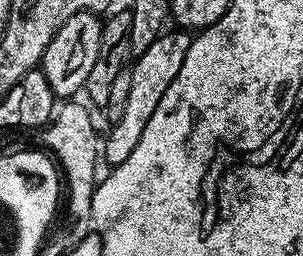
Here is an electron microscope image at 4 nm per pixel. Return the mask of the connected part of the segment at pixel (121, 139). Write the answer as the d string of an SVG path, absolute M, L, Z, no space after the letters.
M170 29L159 35L148 49L144 49L132 63L132 90L128 93L128 105L124 105L124 117L109 128L110 136L104 139L104 159L113 165L128 161L132 149L140 142L140 133L144 133L144 125L152 121L152 113L156 113L156 105L160 105L160 97L168 93L168 85L176 81L176 73L180 73L180 65L184 65L184 57L188 57L191 36L182 29Z

